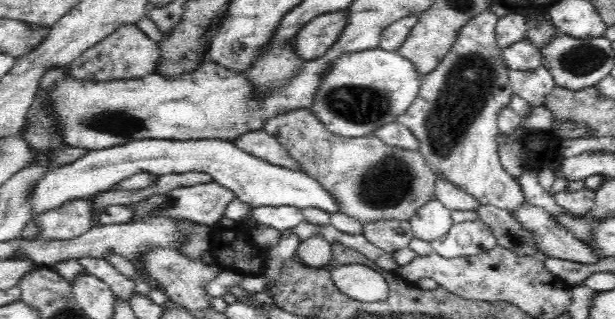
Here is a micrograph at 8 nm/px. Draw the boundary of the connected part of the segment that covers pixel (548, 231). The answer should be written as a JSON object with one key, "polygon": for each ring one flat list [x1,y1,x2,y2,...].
{"polygon":[[526,202,512,214,522,227,530,230,536,237,538,249,544,255,583,264,598,262,598,253,590,249,584,241,578,240,567,228,555,222,554,216,545,209,532,207]]}

